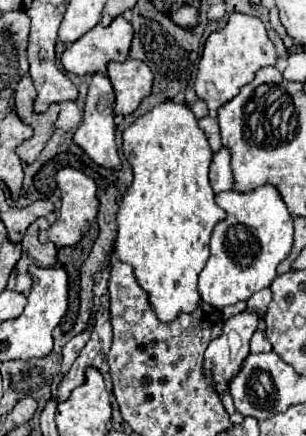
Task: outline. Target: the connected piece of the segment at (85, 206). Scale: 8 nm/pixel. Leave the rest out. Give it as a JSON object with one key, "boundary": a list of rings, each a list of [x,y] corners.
{"boundary":[[[64,166],[62,170],[58,170],[56,174],[56,184],[62,192],[62,208],[60,208],[60,216],[58,220],[48,228],[48,240],[56,244],[56,248],[64,248],[64,246],[74,246],[82,240],[82,236],[88,232],[90,222],[96,218],[98,212],[98,198],[96,198],[96,184],[92,178],[88,178],[86,174],[82,174],[76,168]]]}

